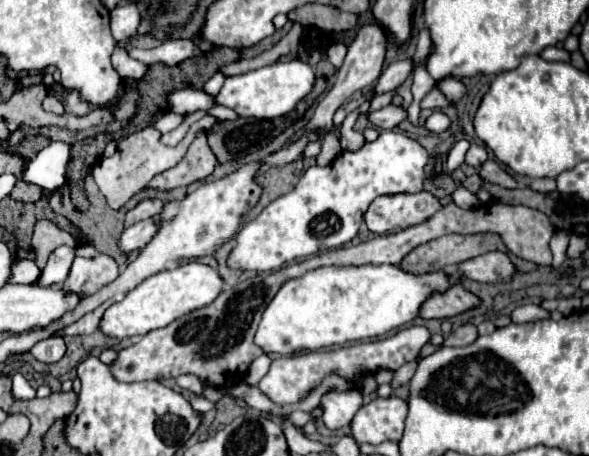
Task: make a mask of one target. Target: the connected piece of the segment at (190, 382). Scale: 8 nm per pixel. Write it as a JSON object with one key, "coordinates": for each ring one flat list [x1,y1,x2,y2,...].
{"coordinates":[[186,374,186,376,178,376,178,378,174,378,176,380,176,384,180,386,180,388,186,388,186,390,190,390,190,392,194,392,194,394,202,394,202,384,200,384,200,380,196,378,196,376,190,376,190,374]]}

